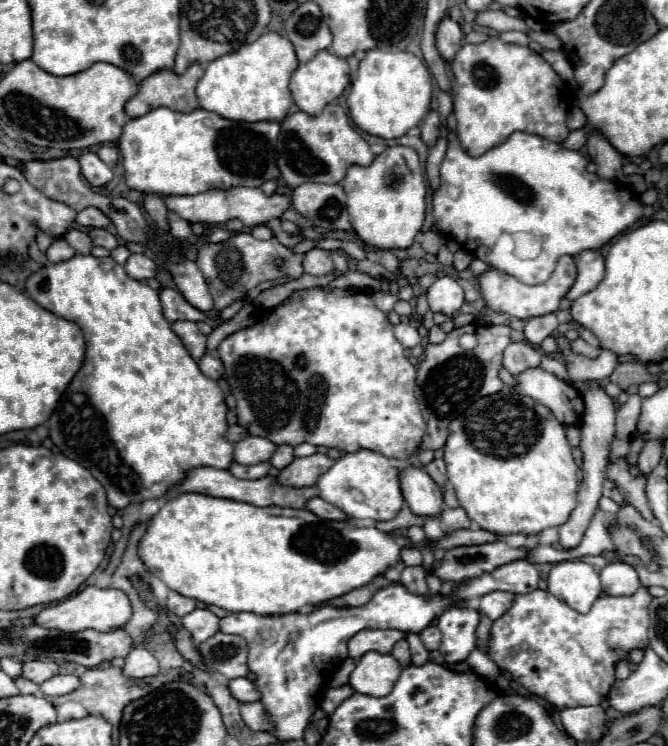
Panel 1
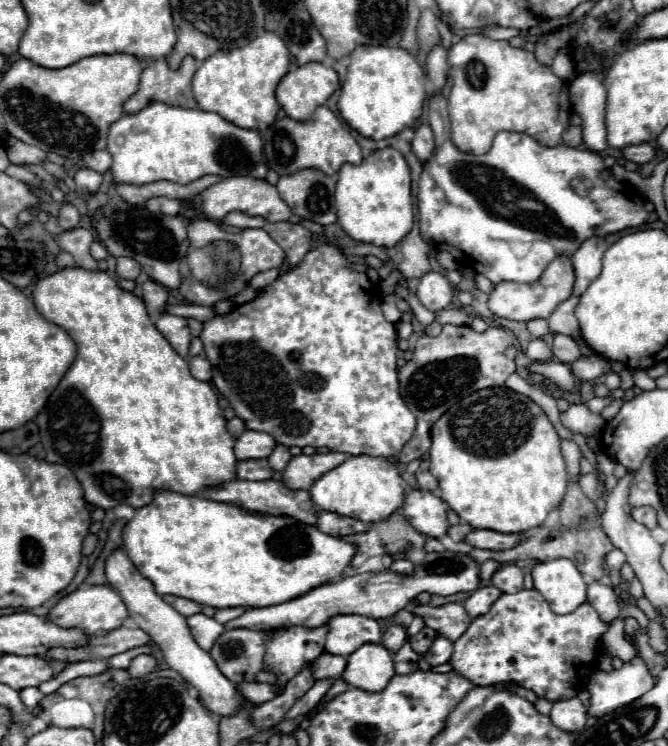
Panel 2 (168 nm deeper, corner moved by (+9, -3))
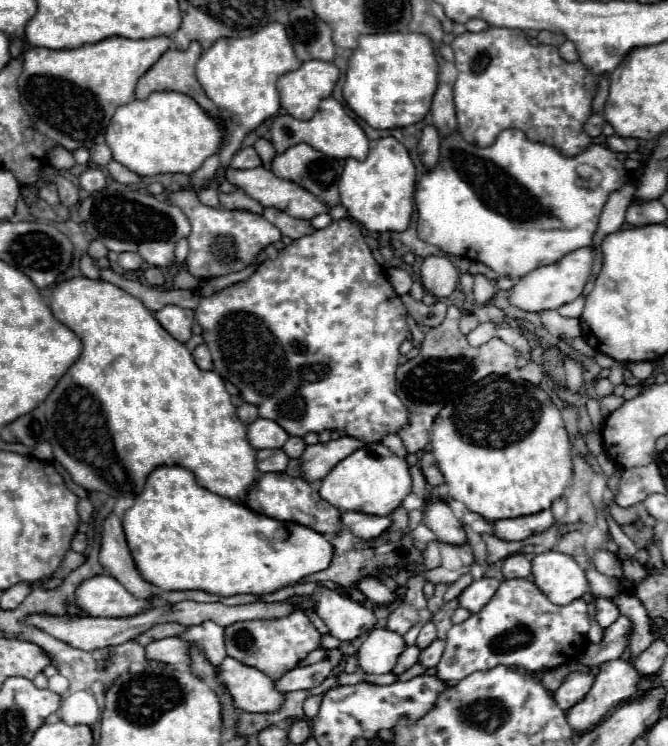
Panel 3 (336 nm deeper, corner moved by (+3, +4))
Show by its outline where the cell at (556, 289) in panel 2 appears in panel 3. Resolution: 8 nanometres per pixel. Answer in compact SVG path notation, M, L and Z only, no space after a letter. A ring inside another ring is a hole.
M582 247L582 249L570 251L560 261L546 265L546 267L538 267L532 273L524 275L510 289L508 303L522 309L522 311L534 311L534 313L540 313L540 311L546 311L546 309L558 309L562 305L574 301L578 295L582 295L584 283L590 277L592 261L594 261L594 249L592 247Z

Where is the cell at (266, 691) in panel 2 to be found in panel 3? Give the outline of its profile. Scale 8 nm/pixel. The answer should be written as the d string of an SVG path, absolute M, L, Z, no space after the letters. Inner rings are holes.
M330 649L330 651L326 651L326 657L320 663L308 665L308 667L296 667L296 669L288 671L278 681L274 681L274 687L280 693L318 687L340 665L342 657L344 657L344 653L340 649Z

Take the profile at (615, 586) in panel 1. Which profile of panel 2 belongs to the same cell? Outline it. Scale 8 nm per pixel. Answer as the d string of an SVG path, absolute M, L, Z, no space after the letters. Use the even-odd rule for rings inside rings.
M594 582L588 586L588 602L596 608L600 618L604 622L614 622L620 616L620 606L618 606L618 596L614 590L604 584L604 582Z

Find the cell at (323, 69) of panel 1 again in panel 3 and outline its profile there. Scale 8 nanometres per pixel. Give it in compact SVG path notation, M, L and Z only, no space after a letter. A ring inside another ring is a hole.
M306 61L300 69L284 73L278 79L282 107L298 119L310 119L322 99L330 97L340 71L328 61Z

